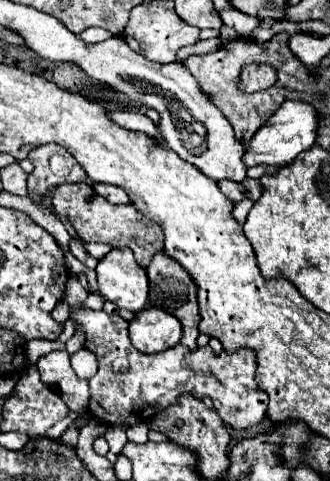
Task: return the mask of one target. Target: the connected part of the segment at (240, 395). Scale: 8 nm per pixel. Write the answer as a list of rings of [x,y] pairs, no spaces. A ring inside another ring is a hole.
[[[70,277],[66,287],[64,301],[72,309],[70,317],[75,321],[76,328],[86,331],[84,347],[98,357],[98,373],[90,379],[90,413],[104,423],[124,423],[130,425],[132,417],[148,419],[156,415],[164,407],[176,403],[176,399],[184,393],[196,395],[196,399],[210,397],[214,409],[220,419],[234,429],[248,429],[260,425],[266,419],[268,395],[256,387],[256,355],[250,347],[240,351],[224,351],[216,355],[210,345],[196,347],[196,351],[188,351],[182,343],[170,347],[168,351],[146,355],[132,347],[128,337],[128,323],[120,315],[108,315],[104,311],[78,309],[78,305],[88,297],[86,289],[76,279]]]

